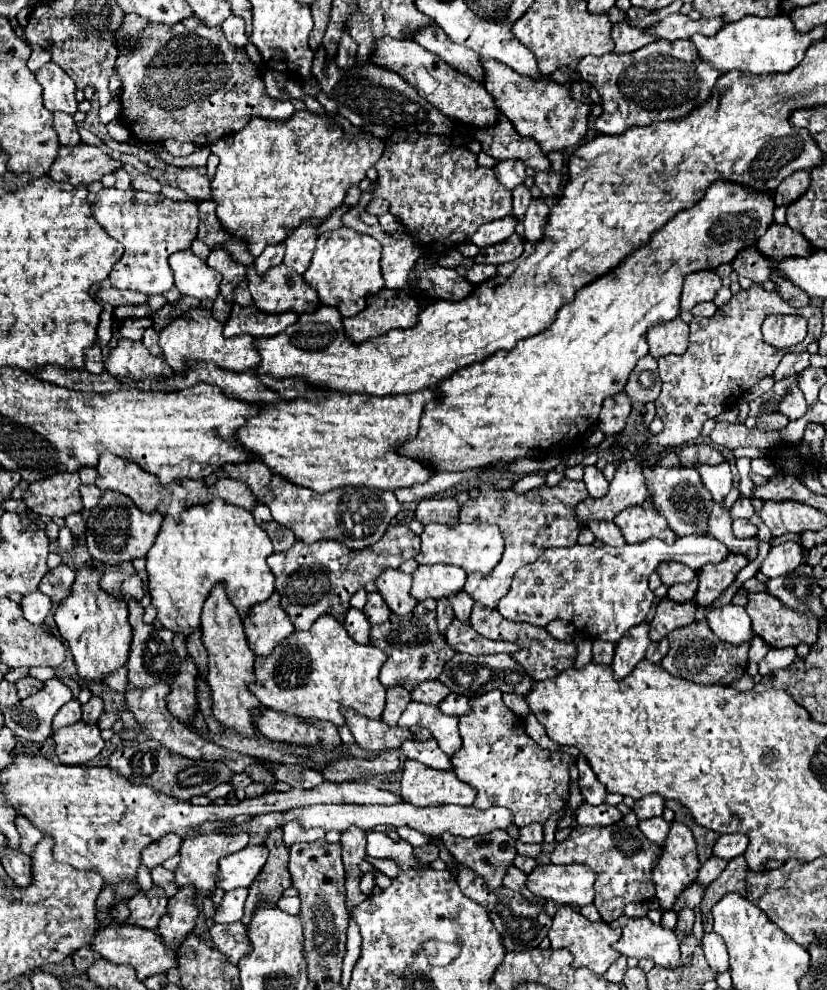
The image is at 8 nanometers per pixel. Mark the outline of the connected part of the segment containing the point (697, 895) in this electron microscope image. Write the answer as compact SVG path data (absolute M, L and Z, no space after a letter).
M693 884L689 890L683 892L681 904L687 906L687 908L697 908L699 902L701 902L701 898L703 898L703 892L705 892L705 890L703 890L699 884Z

